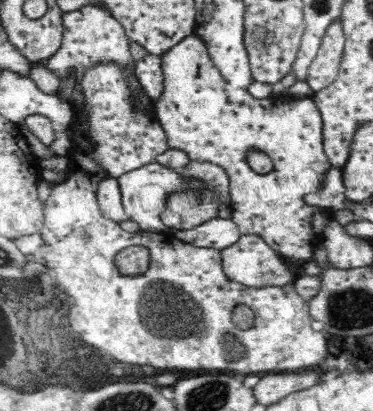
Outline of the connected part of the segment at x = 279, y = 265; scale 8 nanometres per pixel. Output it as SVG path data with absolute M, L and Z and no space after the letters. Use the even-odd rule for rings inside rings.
M241 234L236 243L221 249L220 265L228 282L240 283L250 289L285 287L293 284L294 281L292 271L286 266L279 253L274 251L264 238L256 234Z

